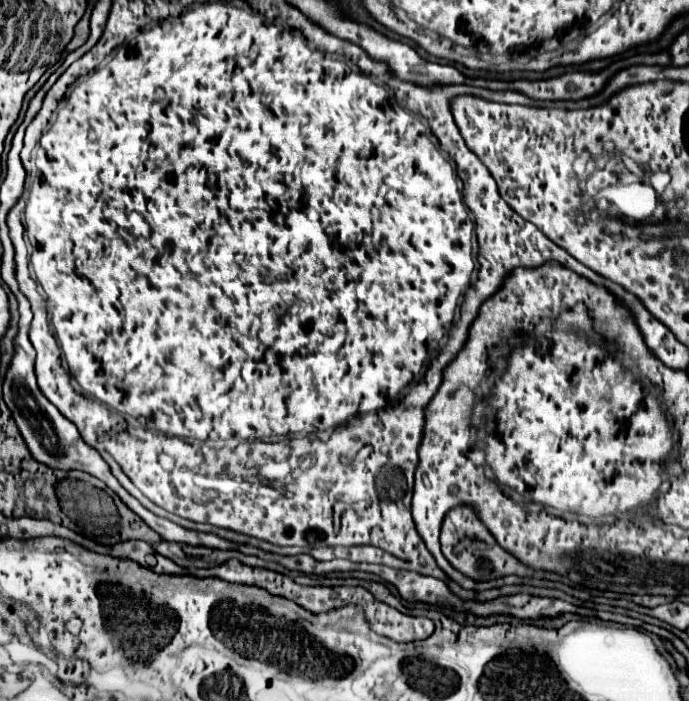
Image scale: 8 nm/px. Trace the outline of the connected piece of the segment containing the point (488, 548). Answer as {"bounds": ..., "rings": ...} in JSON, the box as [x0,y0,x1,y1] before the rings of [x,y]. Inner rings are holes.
{"bounds":[441,505,533,581],"rings":[[[471,505],[453,507],[447,513],[443,527],[441,527],[441,551],[455,569],[459,569],[467,577],[473,577],[473,579],[479,579],[479,581],[503,577],[503,575],[509,575],[509,573],[531,575],[531,571],[533,571],[525,563],[519,563],[499,543],[495,543],[491,531],[485,527],[485,523],[479,519],[475,507],[471,507]]]}

